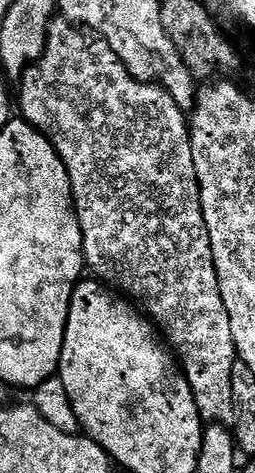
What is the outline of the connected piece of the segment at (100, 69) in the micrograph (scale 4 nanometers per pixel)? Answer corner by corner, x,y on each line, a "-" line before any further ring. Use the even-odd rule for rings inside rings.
55,31
48,32
47,45
44,46
42,55
22,74
21,80
23,82
19,85
19,97
17,93
18,112
20,109
23,112
20,113
22,120
28,121
34,129
38,129
50,141
51,146
55,148
55,153
61,155
61,163
65,163
65,171
69,178
69,189
73,194
73,208
76,217
79,218
79,234
81,235
79,248
85,265
87,261
88,267
100,277
96,277
100,282
114,287
120,294
128,293
132,297
132,299
130,298
132,302
140,301
143,304
144,310
142,309
142,312
148,318
151,316
155,320
156,326
154,325
154,328
161,334
162,340
173,350
177,368
197,403
199,420
204,424
217,426
224,430
226,434
234,437
236,423
233,399
231,398
230,373
231,364
237,357
237,350
229,327
229,315
225,311
225,303
219,290
215,264
211,259
211,248
207,242
207,228
205,227
203,212
199,206
199,173
195,169
195,164
191,158
188,130
185,125
183,129
182,123
179,122
180,114
161,92
152,91
140,82
135,81
116,61
113,47
108,43
107,36
104,33
87,31
82,35
84,37
78,37
75,33
55,34

